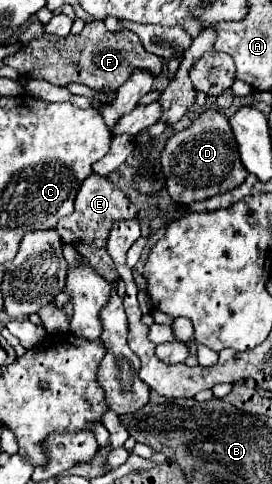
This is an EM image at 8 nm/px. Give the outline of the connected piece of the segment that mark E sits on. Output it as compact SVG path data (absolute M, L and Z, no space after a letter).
M92 173L90 177L86 177L86 181L82 183L82 187L76 195L74 213L68 217L62 217L62 221L58 221L58 225L56 225L56 231L62 237L62 241L76 247L76 251L88 259L88 263L96 269L98 275L102 275L108 283L112 283L114 279L118 279L118 273L114 269L110 255L106 253L108 231L112 229L112 225L116 221L132 219L132 217L136 217L136 213L138 213L136 207L128 201L128 197L112 181Z

